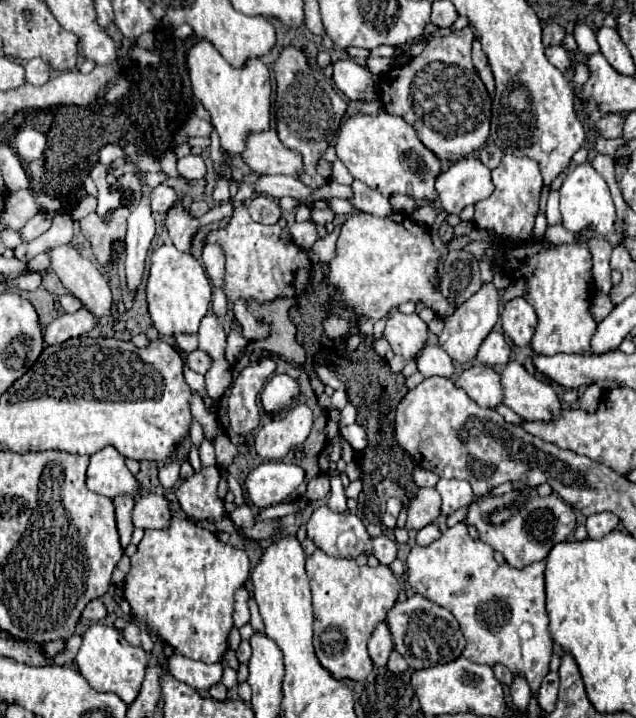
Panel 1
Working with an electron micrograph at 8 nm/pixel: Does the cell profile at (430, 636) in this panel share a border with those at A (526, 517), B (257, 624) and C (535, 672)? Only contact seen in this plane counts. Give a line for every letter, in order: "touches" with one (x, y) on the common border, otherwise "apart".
A: apart
B: apart
C: touches (450, 613)

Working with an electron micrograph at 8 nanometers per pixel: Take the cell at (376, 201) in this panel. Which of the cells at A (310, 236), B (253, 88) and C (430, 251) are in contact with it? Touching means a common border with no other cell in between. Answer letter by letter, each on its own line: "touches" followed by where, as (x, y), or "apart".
A: apart
B: apart
C: touches (375, 215)

